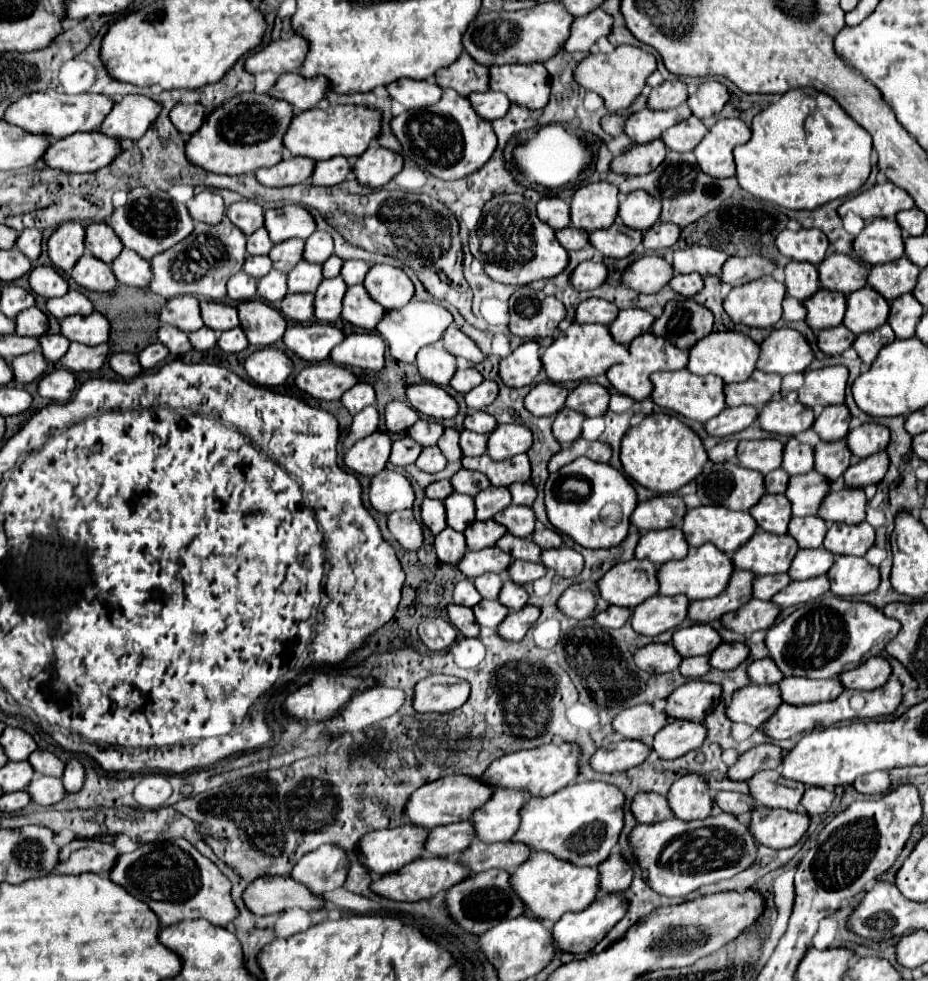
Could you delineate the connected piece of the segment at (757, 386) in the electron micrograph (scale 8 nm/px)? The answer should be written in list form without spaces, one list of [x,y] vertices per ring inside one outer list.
[[[754,371],[746,381],[742,383],[730,383],[724,387],[724,397],[728,407],[738,405],[752,405],[756,409],[762,409],[772,395],[780,393],[780,375],[768,375],[764,371]]]

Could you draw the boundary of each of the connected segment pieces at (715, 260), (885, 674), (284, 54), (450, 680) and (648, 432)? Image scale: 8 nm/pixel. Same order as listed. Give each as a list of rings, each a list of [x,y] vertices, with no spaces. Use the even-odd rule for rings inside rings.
[[[692,245],[686,249],[674,251],[672,267],[676,273],[694,273],[696,271],[702,277],[706,277],[706,275],[718,275],[720,267],[724,265],[726,259],[728,259],[728,255],[724,251]]]
[[[872,657],[872,659],[866,659],[864,663],[860,663],[856,669],[844,671],[842,675],[838,675],[838,679],[846,689],[872,691],[872,689],[882,687],[886,683],[886,679],[890,677],[890,673],[892,673],[892,669],[886,659]]]
[[[292,35],[288,39],[270,41],[264,49],[250,55],[244,61],[244,69],[252,75],[260,71],[272,73],[298,73],[300,63],[304,63],[304,51],[308,51],[308,43],[300,39],[300,35]]]
[[[432,675],[416,683],[412,707],[418,713],[448,713],[458,709],[470,695],[466,681],[450,675]]]
[[[656,413],[644,417],[640,425],[632,427],[624,435],[620,461],[628,477],[632,477],[636,483],[650,491],[664,495],[676,493],[680,487],[688,485],[702,471],[704,463],[708,461],[708,455],[702,447],[700,437],[688,425],[684,425],[680,419],[672,415]]]

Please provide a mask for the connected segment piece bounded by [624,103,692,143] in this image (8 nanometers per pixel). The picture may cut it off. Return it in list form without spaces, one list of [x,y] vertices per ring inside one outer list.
[[[686,103],[678,105],[676,109],[666,109],[666,111],[652,111],[652,109],[642,109],[638,113],[632,113],[628,119],[626,119],[626,125],[624,125],[624,133],[634,141],[634,143],[648,143],[648,141],[654,141],[658,137],[662,137],[662,133],[688,119],[692,113],[690,113],[690,107]]]

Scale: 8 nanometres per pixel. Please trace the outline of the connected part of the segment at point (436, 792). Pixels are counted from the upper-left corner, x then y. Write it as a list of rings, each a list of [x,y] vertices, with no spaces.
[[[448,775],[442,779],[430,781],[424,787],[420,787],[418,791],[414,791],[414,795],[408,799],[408,803],[404,807],[404,815],[408,817],[410,825],[430,831],[438,825],[468,821],[472,817],[472,811],[480,809],[490,799],[490,795],[492,795],[492,791],[488,791],[488,787],[484,787],[482,781],[474,781],[468,775]]]

